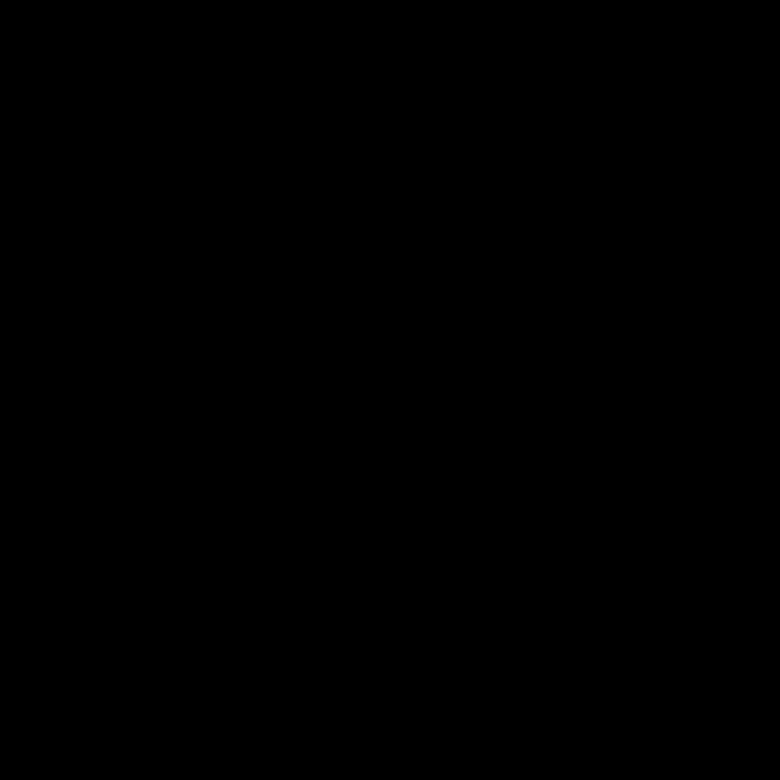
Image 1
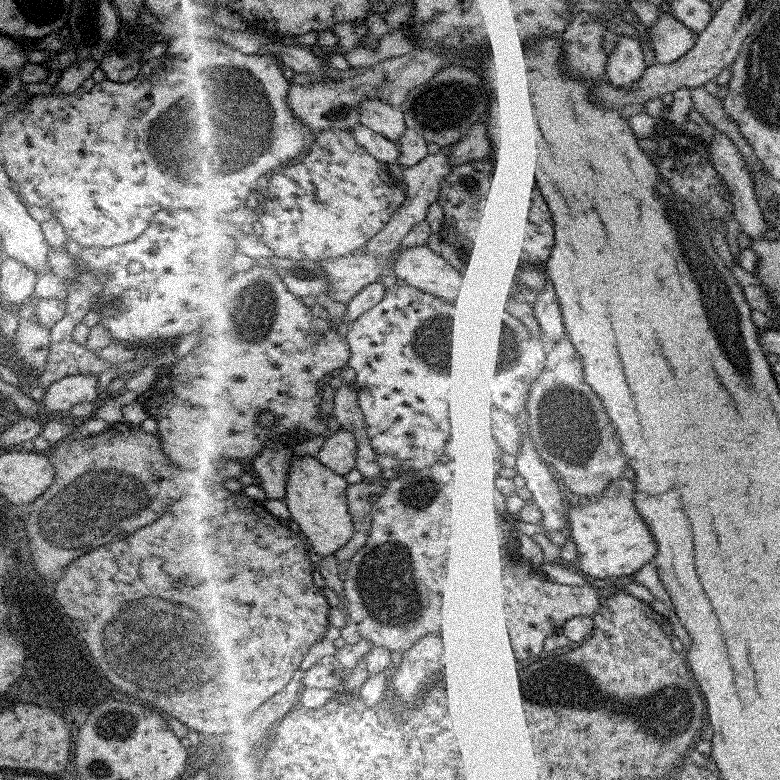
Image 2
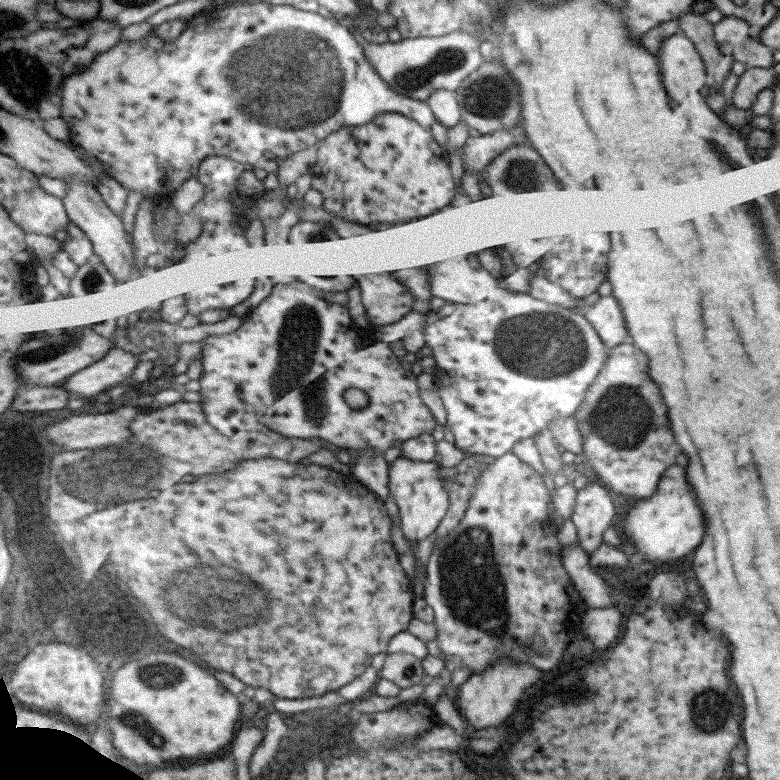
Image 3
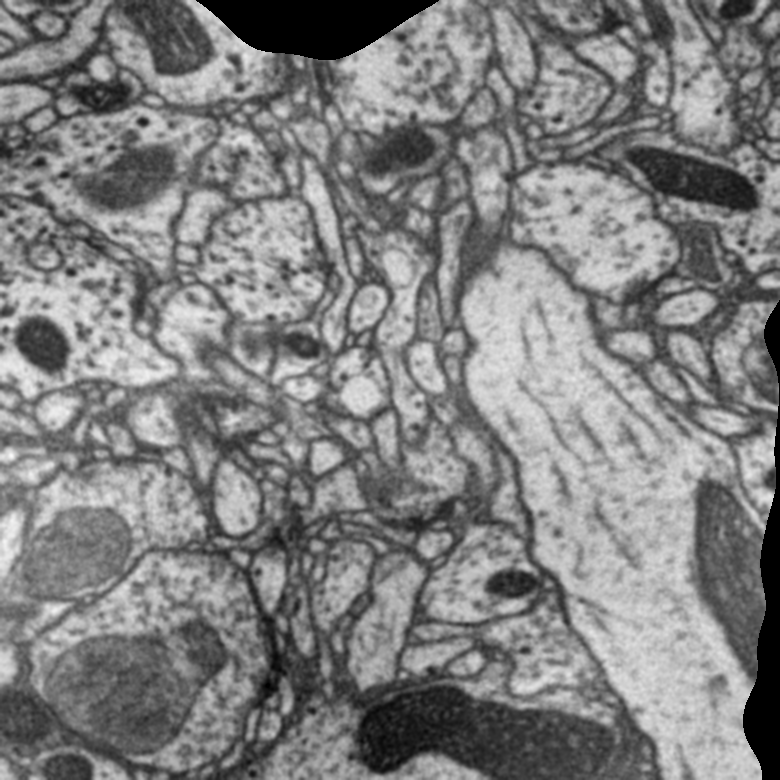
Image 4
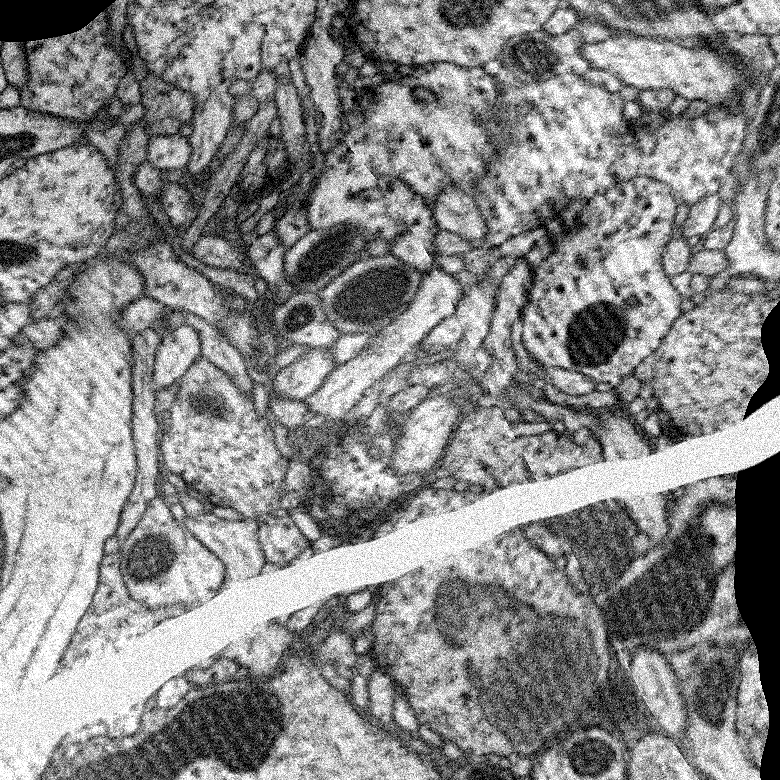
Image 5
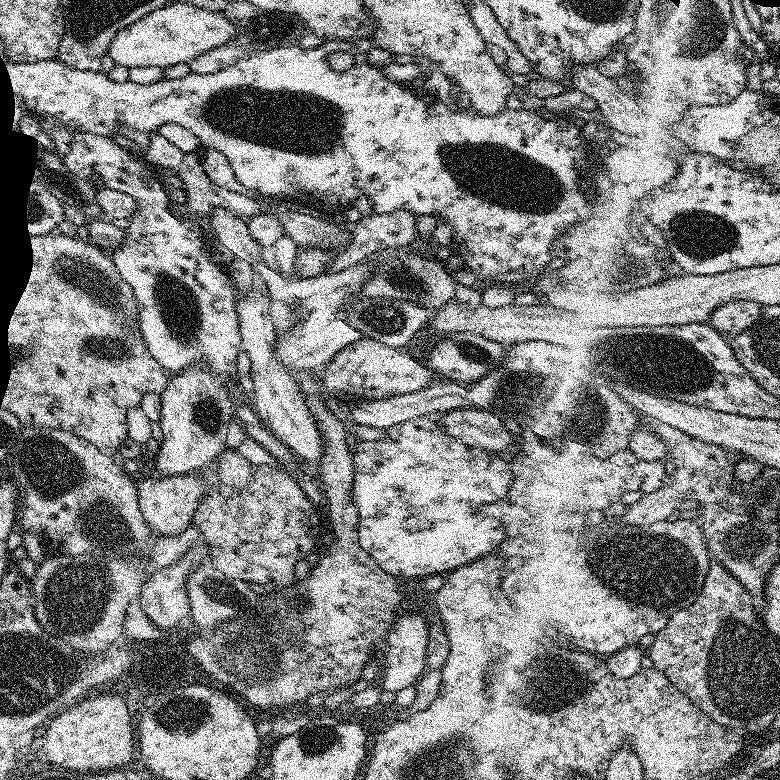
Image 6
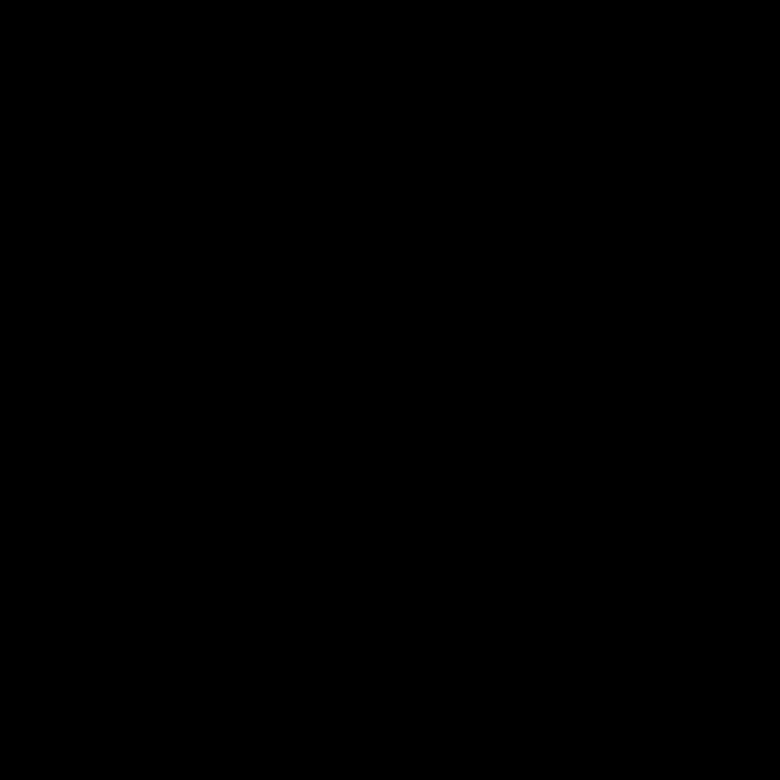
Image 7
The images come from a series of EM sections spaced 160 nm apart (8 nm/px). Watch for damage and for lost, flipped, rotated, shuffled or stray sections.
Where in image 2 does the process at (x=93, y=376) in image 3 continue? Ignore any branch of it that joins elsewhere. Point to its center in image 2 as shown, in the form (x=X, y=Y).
(x=61, y=396)

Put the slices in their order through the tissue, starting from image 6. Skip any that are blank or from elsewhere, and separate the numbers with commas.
6, 5, 4, 2, 3

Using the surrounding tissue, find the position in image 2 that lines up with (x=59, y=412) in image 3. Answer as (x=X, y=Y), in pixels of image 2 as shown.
(x=8, y=454)

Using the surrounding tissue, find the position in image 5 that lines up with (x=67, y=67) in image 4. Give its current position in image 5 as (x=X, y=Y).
(x=598, y=23)

